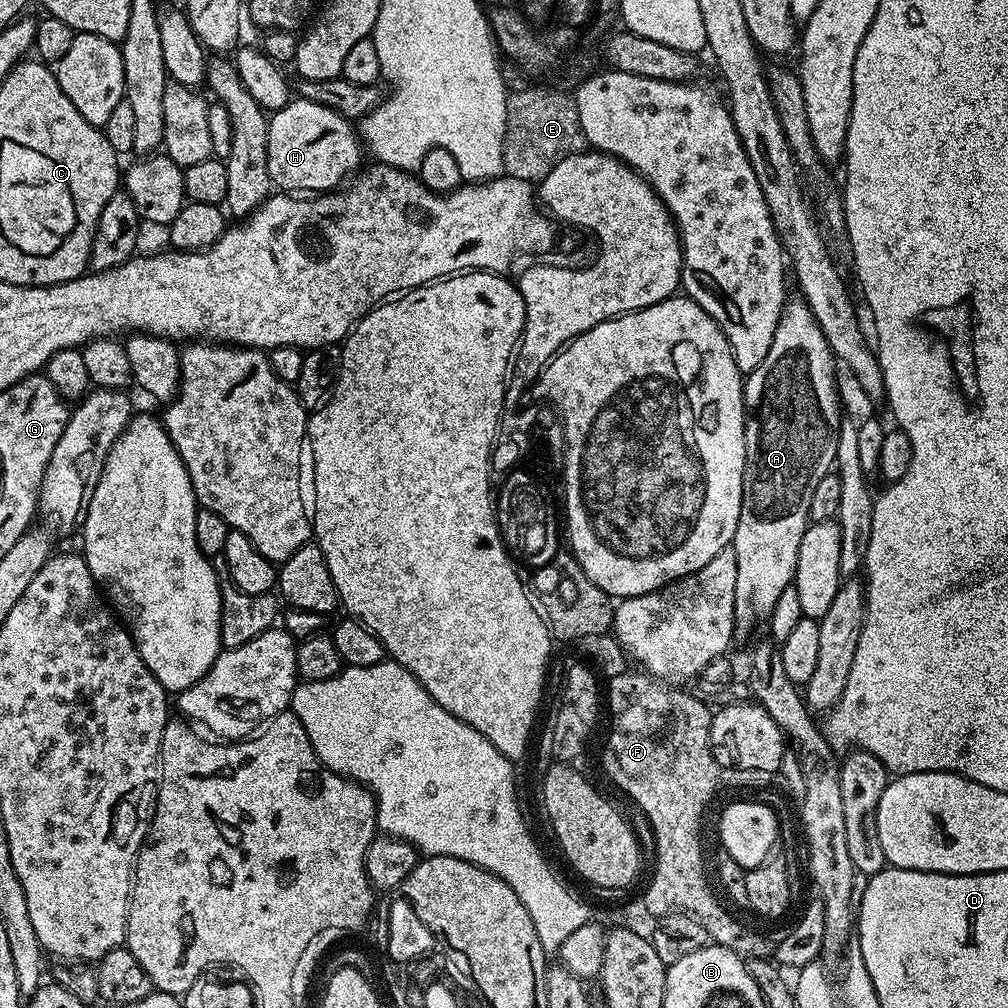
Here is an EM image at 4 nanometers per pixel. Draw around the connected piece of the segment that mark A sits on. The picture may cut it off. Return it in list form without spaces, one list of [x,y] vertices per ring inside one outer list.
[[[800,298],[789,299],[780,315],[778,330],[774,330],[774,342],[770,342],[770,350],[767,352],[766,358],[762,358],[760,365],[753,372],[747,373],[744,380],[744,445],[746,446],[744,493],[742,494],[742,510],[738,518],[738,526],[730,545],[738,562],[738,582],[734,586],[734,618],[736,619],[735,635],[737,637],[746,635],[759,620],[760,623],[767,621],[768,615],[774,610],[774,602],[778,602],[782,590],[793,587],[796,567],[798,566],[798,546],[802,546],[802,534],[808,529],[810,523],[808,519],[810,498],[818,487],[818,482],[822,482],[822,478],[827,472],[833,471],[836,462],[836,443],[842,423],[840,396],[836,393],[836,368],[838,369],[838,361],[833,356],[832,348],[826,342],[826,338],[818,326],[818,322],[813,318],[812,311],[808,309],[808,305]]]

